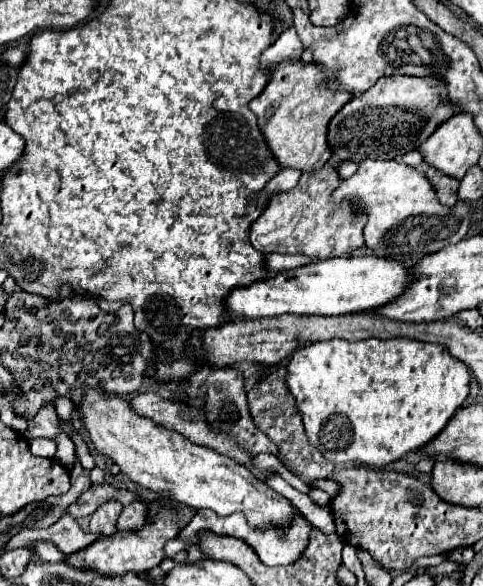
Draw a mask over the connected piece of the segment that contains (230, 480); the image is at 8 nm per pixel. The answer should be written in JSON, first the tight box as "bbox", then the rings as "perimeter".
{"bbox":[78,390,298,530],"perimeter":[[[88,390],[78,410],[94,448],[108,456],[124,476],[142,488],[156,492],[160,498],[176,500],[194,510],[208,508],[218,516],[242,512],[252,528],[272,526],[286,530],[298,516],[296,508],[288,504],[284,496],[270,490],[262,480],[256,480],[248,468],[212,448],[192,444],[178,432],[166,430],[164,426],[134,414],[130,404],[118,396]]]}

